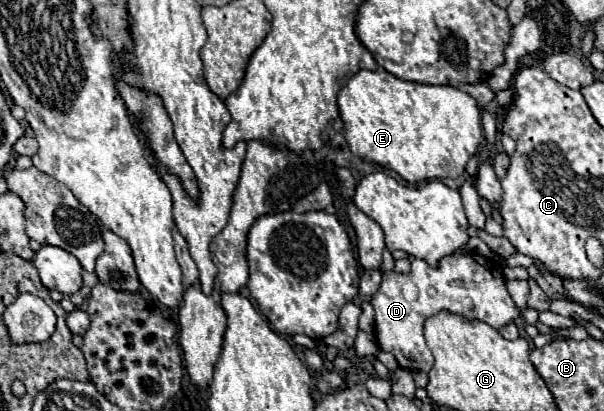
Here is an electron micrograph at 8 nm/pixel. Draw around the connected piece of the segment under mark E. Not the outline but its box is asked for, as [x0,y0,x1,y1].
[339,70,483,184]

